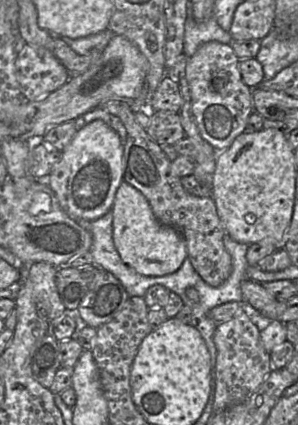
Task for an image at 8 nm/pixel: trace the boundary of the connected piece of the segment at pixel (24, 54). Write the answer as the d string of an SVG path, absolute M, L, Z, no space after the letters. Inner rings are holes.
M20 44L16 75L27 102L36 101L62 87L71 77L66 67L45 48Z

